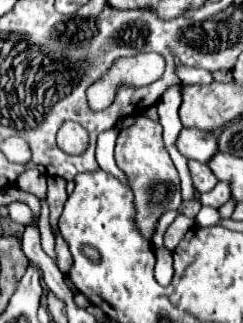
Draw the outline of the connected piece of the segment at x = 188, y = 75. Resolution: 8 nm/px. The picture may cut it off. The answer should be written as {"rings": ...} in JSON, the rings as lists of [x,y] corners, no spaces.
{"rings":[[[176,63],[176,72],[183,85],[210,84],[213,81],[212,74],[204,69],[196,69]]]}

